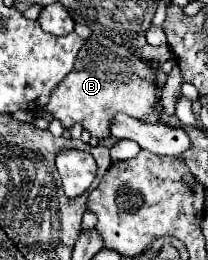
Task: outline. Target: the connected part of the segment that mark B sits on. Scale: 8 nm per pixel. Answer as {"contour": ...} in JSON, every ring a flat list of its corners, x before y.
{"contour":[[92,34,80,48,74,70,52,90,46,110,58,118,64,128,80,122,92,136,106,138,114,114,126,112,132,118,146,118,156,108,160,94,152,78,152,70,148,70,128,46,116,46,116,42,104,38,104,34]]}

